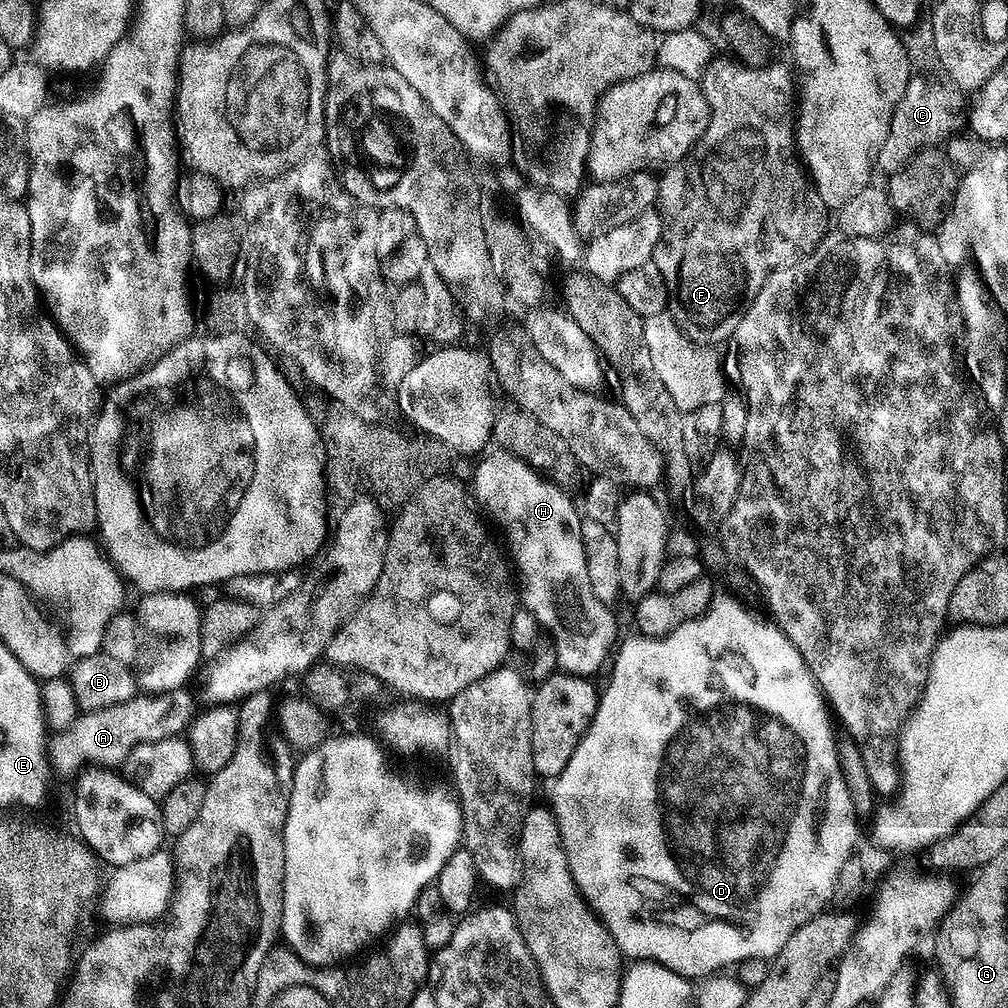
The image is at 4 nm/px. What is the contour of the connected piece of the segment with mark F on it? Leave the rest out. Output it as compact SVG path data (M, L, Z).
M712 58L710 60L702 77L704 98L708 103L706 130L700 135L700 141L681 160L677 160L676 163L667 165L663 169L663 172L665 171L664 177L661 175L658 180L660 189L656 199L660 217L664 220L664 233L660 239L660 244L656 247L654 263L658 266L658 270L668 287L671 315L684 326L697 324L700 328L712 328L715 324L722 323L723 320L730 319L729 321L731 321L737 313L752 303L752 299L760 293L766 278L775 268L781 268L783 264L789 263L801 249L811 250L815 248L826 235L826 229L824 229L826 205L822 202L820 195L816 193L816 185L812 183L796 151L793 69L789 65L788 69L784 64L772 64L773 62L765 62L759 66L749 66L739 59L731 59L718 60L718 58Z

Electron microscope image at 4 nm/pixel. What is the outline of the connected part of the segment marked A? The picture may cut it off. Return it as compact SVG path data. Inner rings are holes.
M183 691L168 694L144 694L115 704L109 708L99 708L97 712L77 715L75 724L65 728L50 740L50 764L60 772L75 773L81 766L95 766L116 770L142 742L158 742L162 738L180 734L187 729L193 715L188 709L188 700ZM79 764L84 764L80 765ZM76 768L76 769L75 769Z

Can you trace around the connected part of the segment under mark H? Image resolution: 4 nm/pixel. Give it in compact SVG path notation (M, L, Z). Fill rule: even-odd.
M507 449L494 450L490 454L485 453L473 470L472 484L470 483L471 495L481 509L488 508L487 519L489 521L492 519L504 531L504 536L508 539L506 552L510 557L511 567L522 585L523 595L525 592L534 603L540 604L541 610L544 611L545 620L542 620L542 624L545 629L552 628L550 642L557 650L557 669L561 672L569 672L572 676L595 677L595 672L604 663L604 667L609 663L610 653L617 643L618 635L616 636L615 614L608 609L611 607L605 601L594 594L590 586L584 544L580 540L581 513L578 508L576 513L571 498L564 493L567 491L561 485L553 484L551 480L535 472Z

